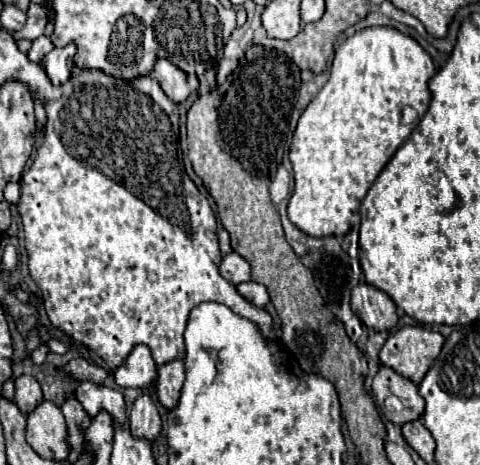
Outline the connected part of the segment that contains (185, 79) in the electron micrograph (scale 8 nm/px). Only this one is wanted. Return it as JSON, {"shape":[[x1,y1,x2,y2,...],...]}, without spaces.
{"shape":[[157,60,157,64,153,66,153,78,161,84,163,92,173,102,183,102,187,96,199,88,199,80,196,75,185,74,169,60]]}

